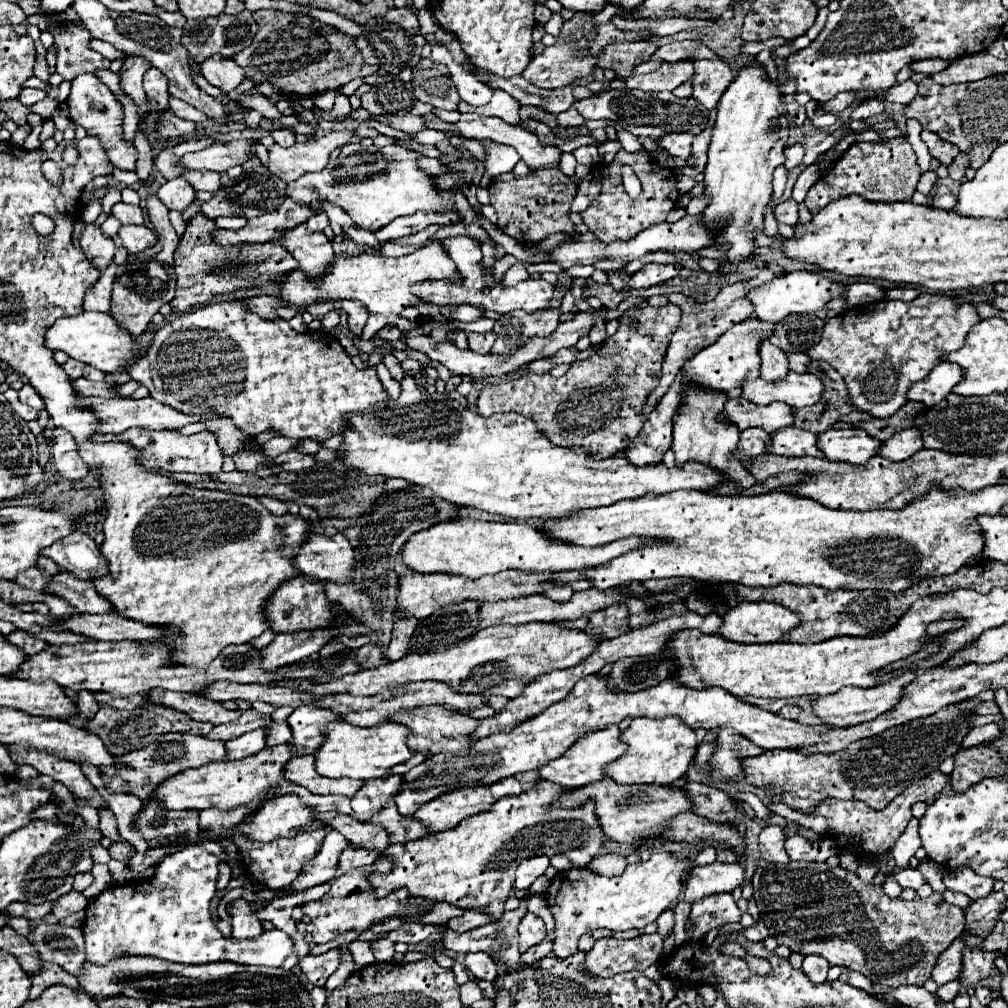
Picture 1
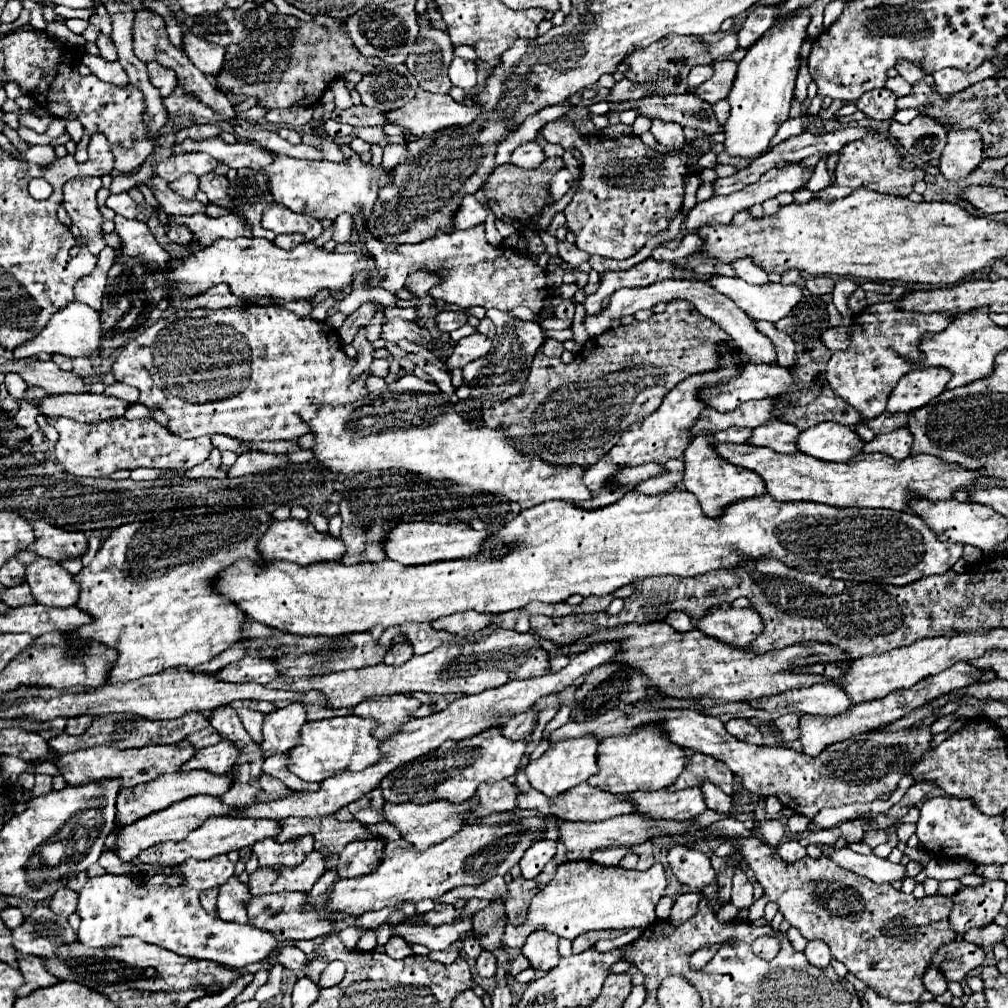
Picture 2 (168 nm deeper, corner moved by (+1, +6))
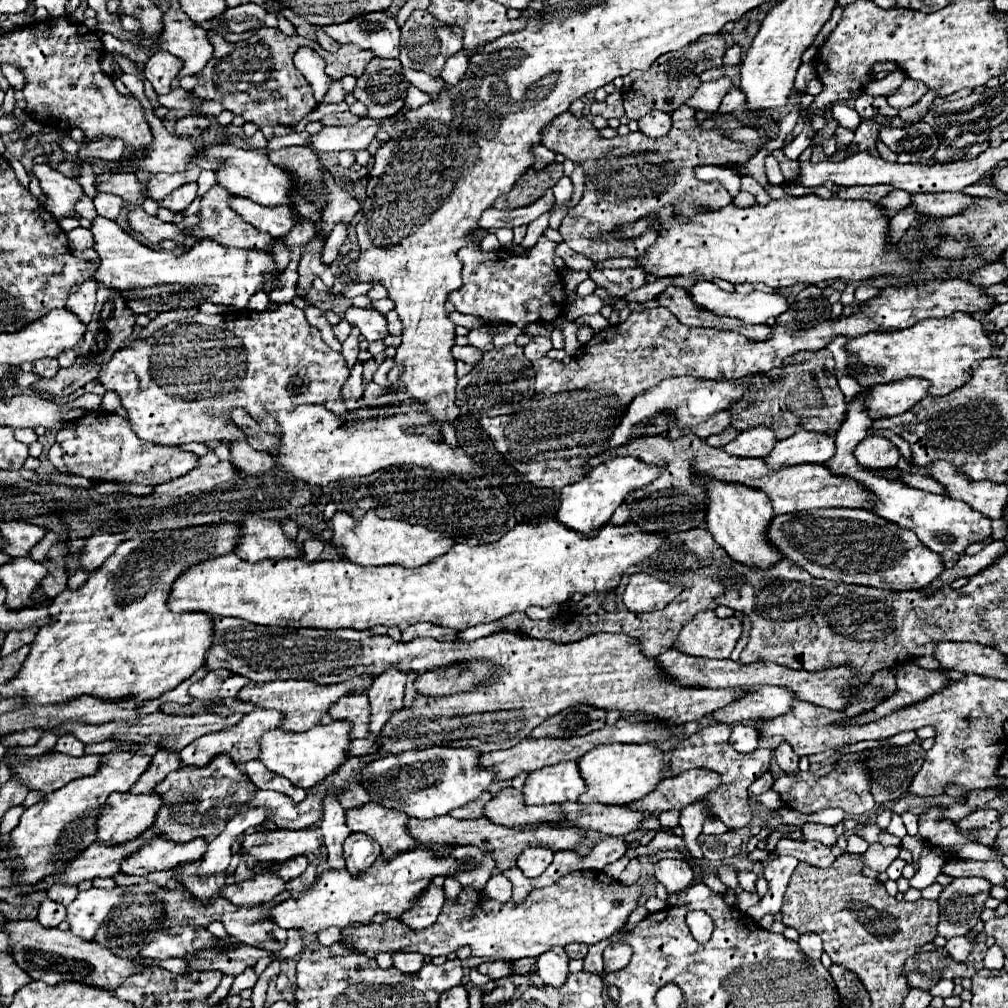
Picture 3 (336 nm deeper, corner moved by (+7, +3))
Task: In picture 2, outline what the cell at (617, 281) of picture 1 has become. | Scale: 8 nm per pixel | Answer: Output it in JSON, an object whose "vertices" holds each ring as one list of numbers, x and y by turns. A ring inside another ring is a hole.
{"vertices":[[645,247,637,253,637,257,629,257,627,261,613,261,613,259,603,259,603,257,597,257,597,255,591,255,589,257,589,263,591,267,597,271,597,273,605,273,605,271,621,271,621,269,629,269,637,263,645,261]]}

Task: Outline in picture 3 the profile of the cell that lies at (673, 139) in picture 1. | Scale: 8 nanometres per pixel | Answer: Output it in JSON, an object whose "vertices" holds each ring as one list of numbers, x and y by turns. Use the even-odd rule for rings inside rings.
{"vertices":[[653,110,639,118,639,130,649,138,661,138,667,136,671,130,671,116,659,110]]}

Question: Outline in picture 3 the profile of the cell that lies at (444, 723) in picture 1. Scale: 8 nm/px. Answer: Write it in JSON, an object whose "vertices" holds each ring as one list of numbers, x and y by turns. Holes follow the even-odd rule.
{"vertices":[[351,694,343,696,343,700,337,700,331,706,333,720,349,720,353,724,351,738,367,738,369,736,369,718,371,718,371,706,369,698,365,694]]}

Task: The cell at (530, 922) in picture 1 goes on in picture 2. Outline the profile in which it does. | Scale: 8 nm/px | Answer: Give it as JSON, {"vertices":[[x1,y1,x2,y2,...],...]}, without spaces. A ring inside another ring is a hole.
{"vertices":[[535,931,529,935,527,943,523,945,521,953,529,959,533,969,549,971,559,965,559,951,557,951,559,937,547,931]]}

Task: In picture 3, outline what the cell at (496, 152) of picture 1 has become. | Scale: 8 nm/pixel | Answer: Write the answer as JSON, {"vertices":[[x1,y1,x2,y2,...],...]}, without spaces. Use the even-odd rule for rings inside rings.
{"vertices":[[535,144,531,148,531,154,535,156,535,162,533,162,535,170,541,170,541,168,545,168,547,164,551,164,555,160,555,154,549,148,545,148,543,144]]}

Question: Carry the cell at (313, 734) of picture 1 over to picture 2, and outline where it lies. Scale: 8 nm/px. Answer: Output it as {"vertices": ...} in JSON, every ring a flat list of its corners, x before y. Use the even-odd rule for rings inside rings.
{"vertices":[[291,703,265,715,263,721,263,757,287,753,299,743,301,727,305,725,305,709,301,703]]}

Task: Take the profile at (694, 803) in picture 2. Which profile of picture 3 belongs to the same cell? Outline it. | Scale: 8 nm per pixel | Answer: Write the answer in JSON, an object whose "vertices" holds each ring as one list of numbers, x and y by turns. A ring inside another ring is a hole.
{"vertices":[[567,802,561,804,563,814,567,816,565,824,577,824,583,830,593,830,593,832,601,832,607,836,625,836,631,834,635,830,639,830,639,824,643,820,647,820,649,816,657,816,653,812,639,812,639,810,631,810,629,806,605,806,605,804,579,804,579,802]]}

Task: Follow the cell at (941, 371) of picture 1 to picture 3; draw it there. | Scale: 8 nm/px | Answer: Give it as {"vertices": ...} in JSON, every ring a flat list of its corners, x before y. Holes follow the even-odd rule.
{"vertices":[[905,378,889,384,875,384,871,388,871,398,867,400,867,410,873,420,881,416,903,414,929,394,929,386,931,384,923,378]]}

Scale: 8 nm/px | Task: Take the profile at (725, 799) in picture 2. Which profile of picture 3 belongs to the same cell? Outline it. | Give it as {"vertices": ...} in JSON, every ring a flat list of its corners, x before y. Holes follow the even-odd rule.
{"vertices":[[697,800,695,804,689,804,687,808,681,810,681,828,683,828,683,840,689,850,689,854,697,860,703,858,703,852,697,844,697,836,701,834,701,826,705,818,709,816,709,810,705,808,703,800]]}

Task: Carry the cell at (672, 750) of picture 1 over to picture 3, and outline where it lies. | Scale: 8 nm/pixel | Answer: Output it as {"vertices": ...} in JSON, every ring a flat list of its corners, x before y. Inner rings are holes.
{"vertices":[[605,744,595,746,579,760,579,770,587,782,587,792,579,796,579,802,591,804,631,804,655,790,665,776,663,752,653,744]]}

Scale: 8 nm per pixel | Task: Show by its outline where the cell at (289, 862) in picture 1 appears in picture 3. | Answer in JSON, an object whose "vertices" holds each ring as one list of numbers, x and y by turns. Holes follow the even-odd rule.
{"vertices":[[297,856,297,858,291,858,287,862,283,862,281,870,279,870,279,876,283,876,285,880,293,880,297,876,303,874,303,870,307,868,307,858,305,856]]}

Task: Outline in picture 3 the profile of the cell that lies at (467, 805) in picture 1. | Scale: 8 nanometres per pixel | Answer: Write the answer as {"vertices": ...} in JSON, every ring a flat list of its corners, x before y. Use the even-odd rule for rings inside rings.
{"vertices":[[375,802,347,812,347,826,351,832,363,832,375,838,387,858,419,846,419,842,409,834,407,822,409,816,405,812,383,808]]}

